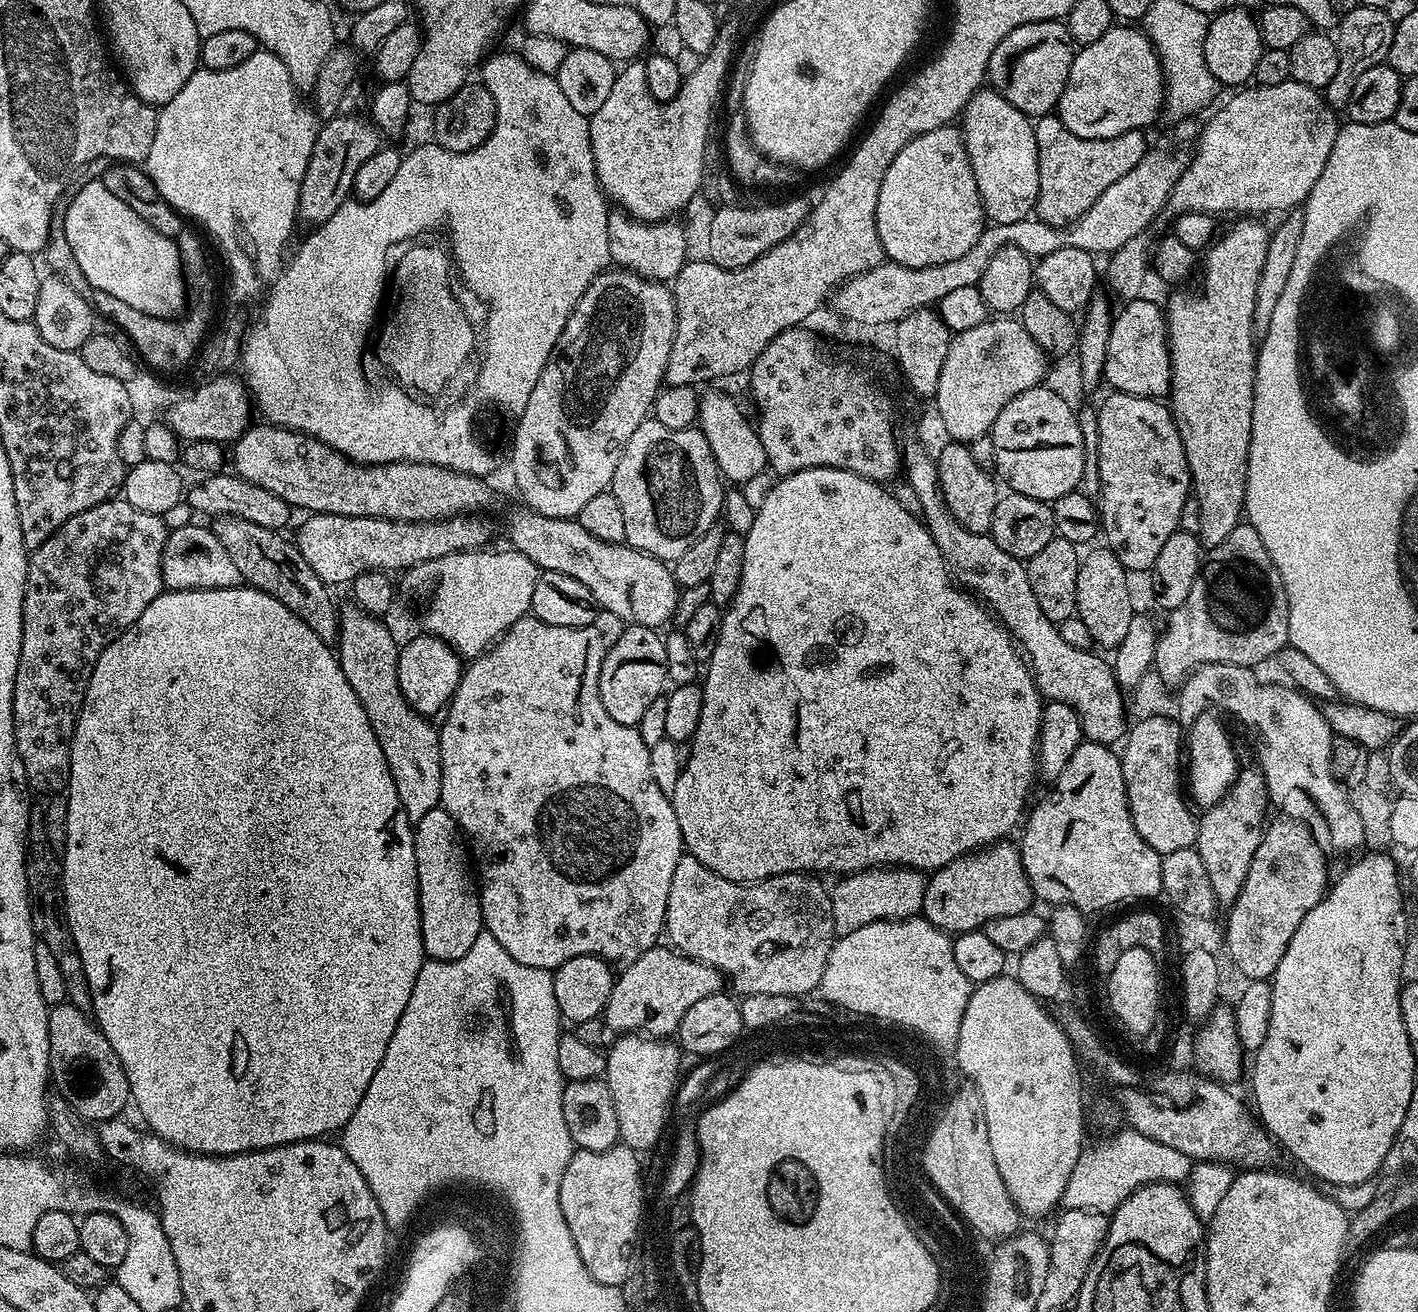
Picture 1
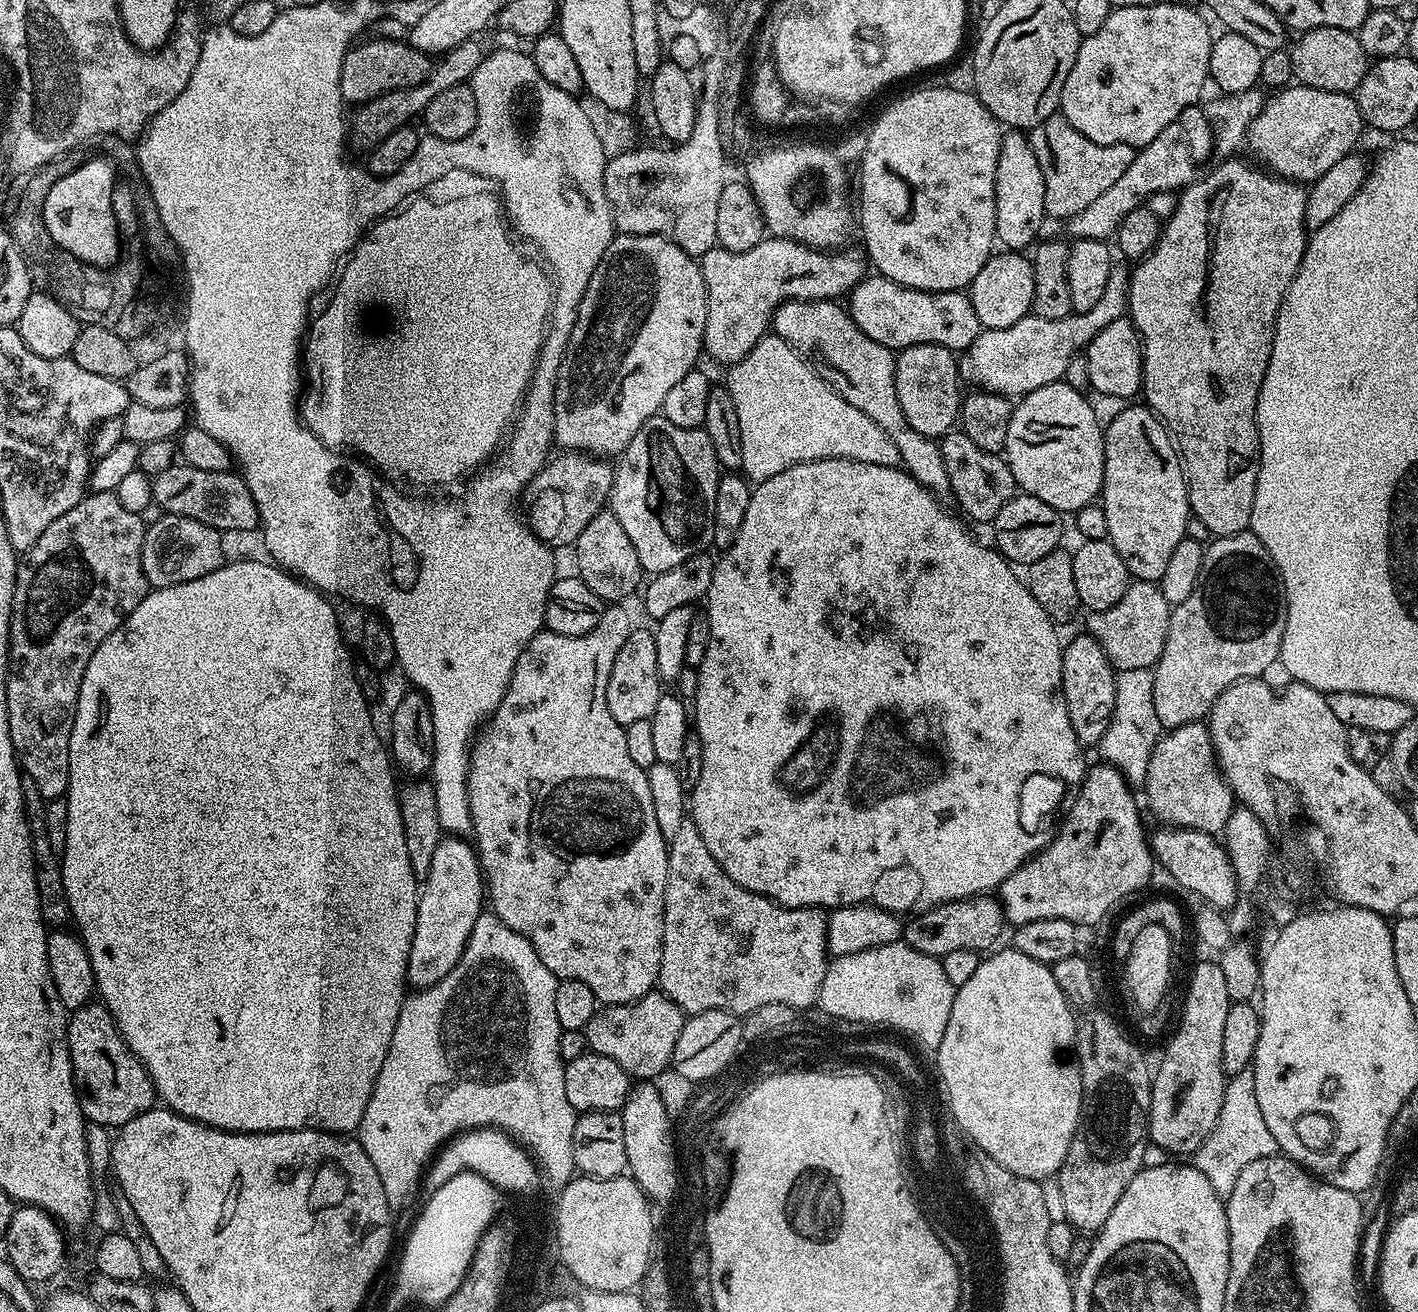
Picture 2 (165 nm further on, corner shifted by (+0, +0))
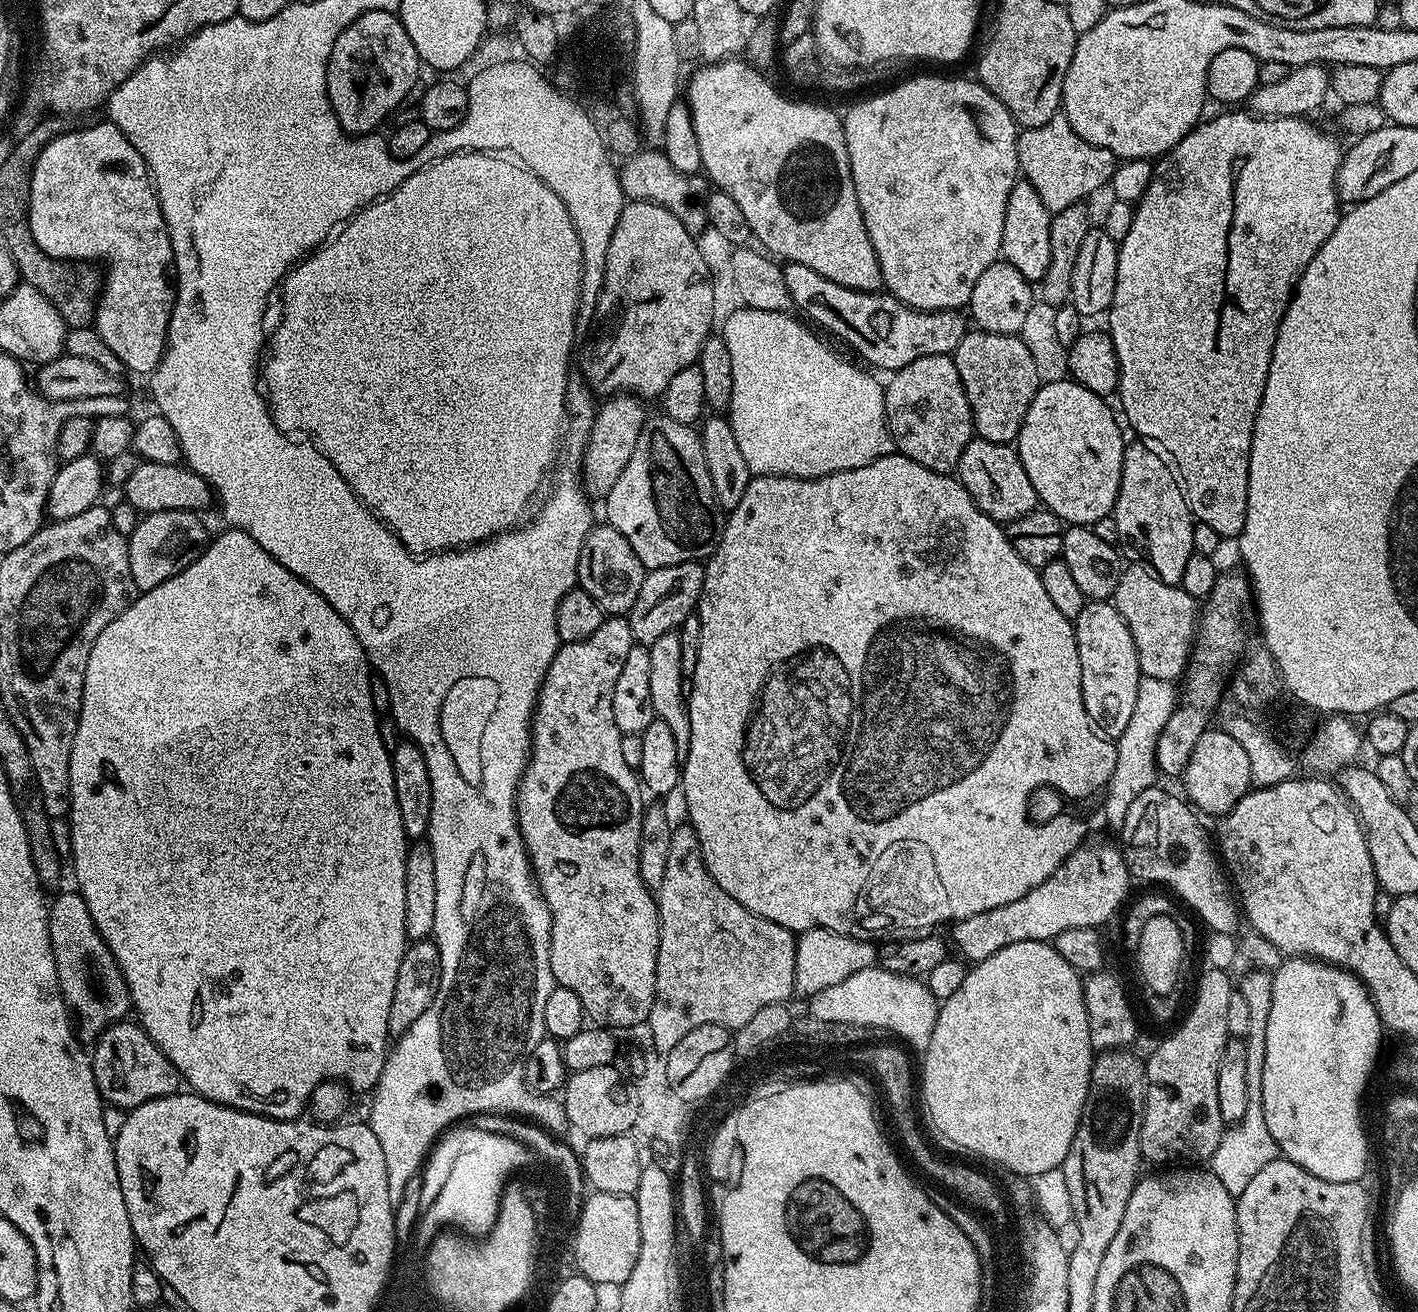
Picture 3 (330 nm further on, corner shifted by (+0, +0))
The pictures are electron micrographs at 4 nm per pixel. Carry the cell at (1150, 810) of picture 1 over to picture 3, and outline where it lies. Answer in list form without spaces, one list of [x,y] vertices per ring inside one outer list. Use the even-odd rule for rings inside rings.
[[[1209,730],[1202,734],[1202,738],[1198,738],[1198,746],[1194,746],[1190,762],[1186,762],[1184,767],[1183,780],[1183,795],[1190,801],[1193,809],[1199,810],[1205,817],[1222,817],[1252,788],[1250,754],[1246,754],[1243,746],[1234,742],[1230,734]]]

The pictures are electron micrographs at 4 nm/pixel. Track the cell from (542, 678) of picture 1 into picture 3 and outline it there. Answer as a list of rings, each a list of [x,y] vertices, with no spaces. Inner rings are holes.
[[[608,616],[602,626],[598,626],[598,630],[590,634],[590,638],[582,642],[561,644],[550,670],[540,683],[540,697],[536,700],[536,710],[532,714],[532,755],[528,757],[528,766],[520,778],[520,789],[516,792],[516,815],[520,822],[520,833],[525,846],[528,847],[528,858],[532,862],[532,871],[540,886],[540,894],[552,912],[550,970],[559,987],[574,990],[574,994],[582,998],[585,1017],[609,1030],[636,1028],[639,1024],[641,1027],[647,1021],[656,997],[656,967],[660,941],[660,908],[656,905],[656,896],[644,885],[642,874],[638,870],[638,846],[642,838],[642,818],[646,807],[645,793],[642,791],[639,775],[622,758],[622,733],[618,730],[618,722],[614,722],[612,705],[614,682],[618,682],[622,662],[626,662],[626,654],[630,654],[633,643],[627,619],[624,616]]]

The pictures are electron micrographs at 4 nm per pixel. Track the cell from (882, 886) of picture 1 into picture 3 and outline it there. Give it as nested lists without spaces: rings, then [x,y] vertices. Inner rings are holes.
[[[811,928],[799,933],[794,962],[796,992],[804,995],[804,998],[811,998],[818,994],[818,990],[826,990],[850,978],[850,974],[858,974],[858,970],[873,967],[878,960],[878,948],[872,944],[875,943],[871,939],[838,934],[825,928]]]

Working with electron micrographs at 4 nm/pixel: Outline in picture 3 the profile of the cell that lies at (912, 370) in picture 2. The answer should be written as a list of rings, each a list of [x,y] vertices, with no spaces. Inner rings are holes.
[[[951,355],[918,358],[906,366],[895,369],[889,376],[892,377],[884,384],[884,413],[895,451],[918,462],[918,466],[926,466],[926,470],[945,474],[955,473],[962,458],[962,450],[966,450],[968,443],[974,439],[970,402],[966,398],[962,378],[958,378],[955,359]]]

